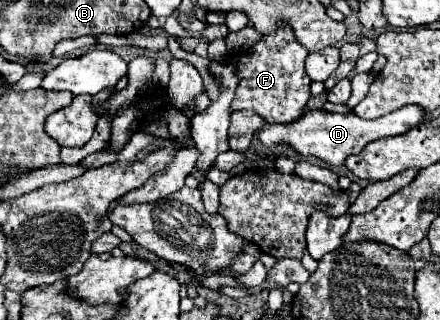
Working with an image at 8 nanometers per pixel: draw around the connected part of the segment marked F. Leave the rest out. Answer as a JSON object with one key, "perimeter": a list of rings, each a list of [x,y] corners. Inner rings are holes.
{"perimeter":[[[278,24],[276,32],[262,34],[262,38],[242,54],[232,56],[232,64],[240,74],[240,84],[232,102],[232,110],[252,108],[266,122],[288,124],[302,116],[306,102],[310,98],[310,78],[304,70],[304,60],[308,50],[294,38],[288,24]]]}

